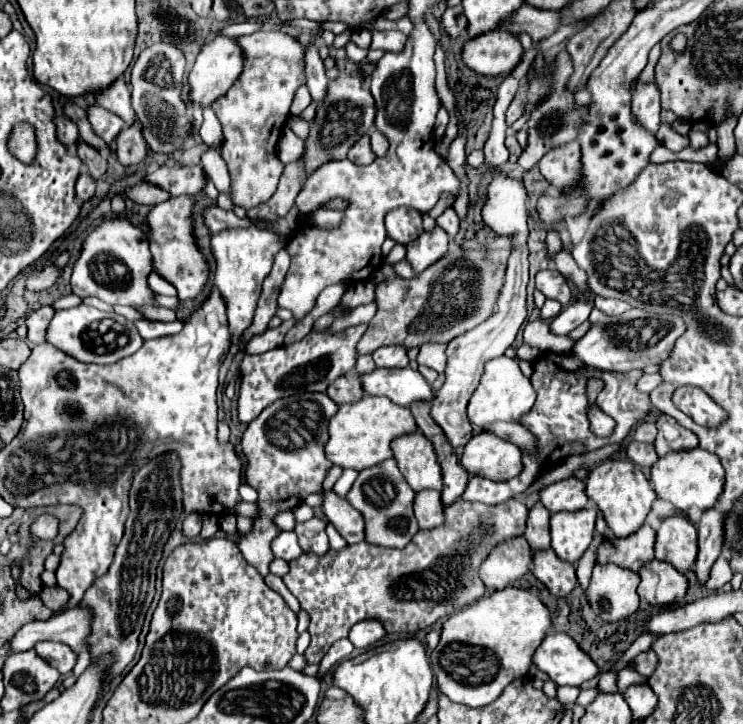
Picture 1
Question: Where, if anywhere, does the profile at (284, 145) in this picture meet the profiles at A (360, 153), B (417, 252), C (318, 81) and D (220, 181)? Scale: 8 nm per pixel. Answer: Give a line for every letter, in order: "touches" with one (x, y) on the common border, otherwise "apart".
A: apart
B: apart
C: apart
D: apart

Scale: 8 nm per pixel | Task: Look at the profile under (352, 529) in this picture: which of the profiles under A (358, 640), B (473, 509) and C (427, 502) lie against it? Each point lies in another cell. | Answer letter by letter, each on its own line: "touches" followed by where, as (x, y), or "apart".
A: apart
B: touches (355, 543)
C: apart

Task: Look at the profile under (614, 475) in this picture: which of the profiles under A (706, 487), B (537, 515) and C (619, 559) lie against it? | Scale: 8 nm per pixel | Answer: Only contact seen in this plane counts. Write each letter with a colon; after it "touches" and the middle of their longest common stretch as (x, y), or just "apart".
A: touches (653, 487)
B: apart
C: touches (626, 535)

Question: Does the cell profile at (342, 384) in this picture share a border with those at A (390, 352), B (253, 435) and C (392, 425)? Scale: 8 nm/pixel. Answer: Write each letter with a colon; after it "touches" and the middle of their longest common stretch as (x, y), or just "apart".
A: apart
B: touches (331, 398)
C: touches (352, 401)

